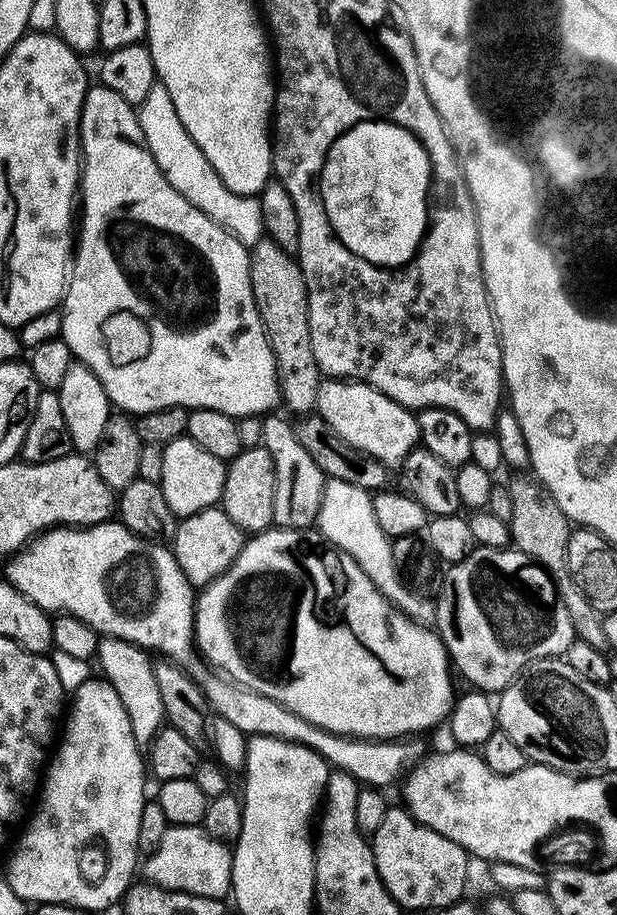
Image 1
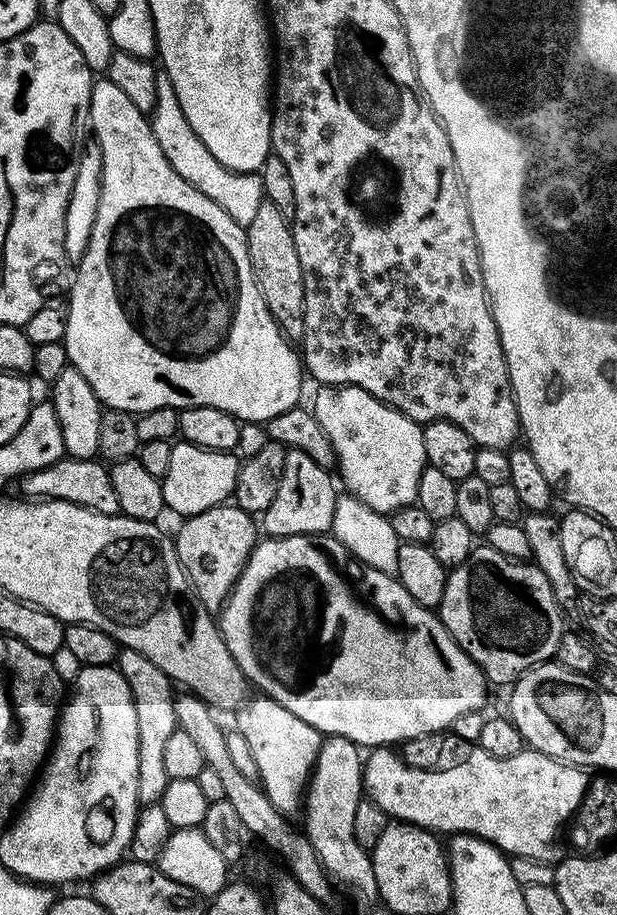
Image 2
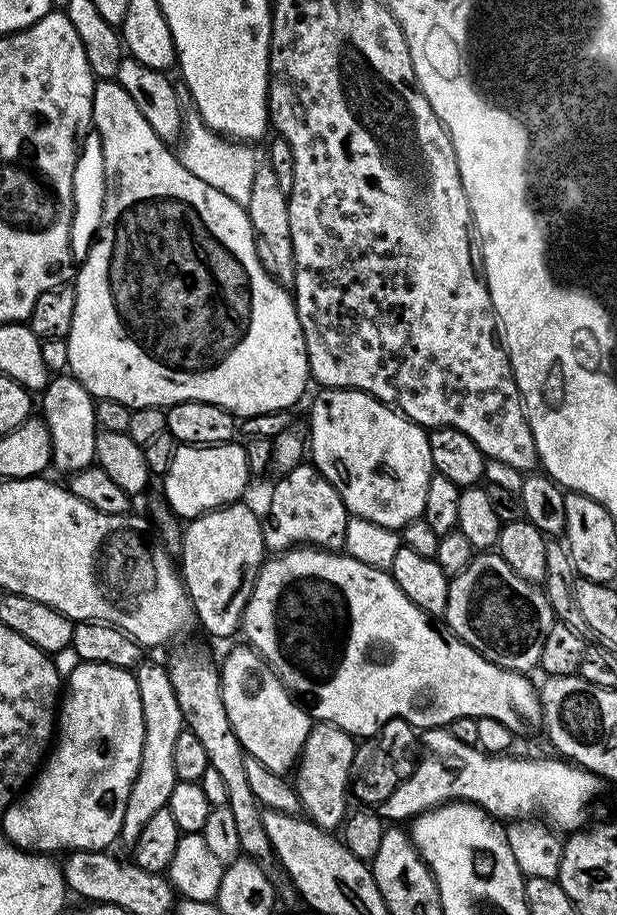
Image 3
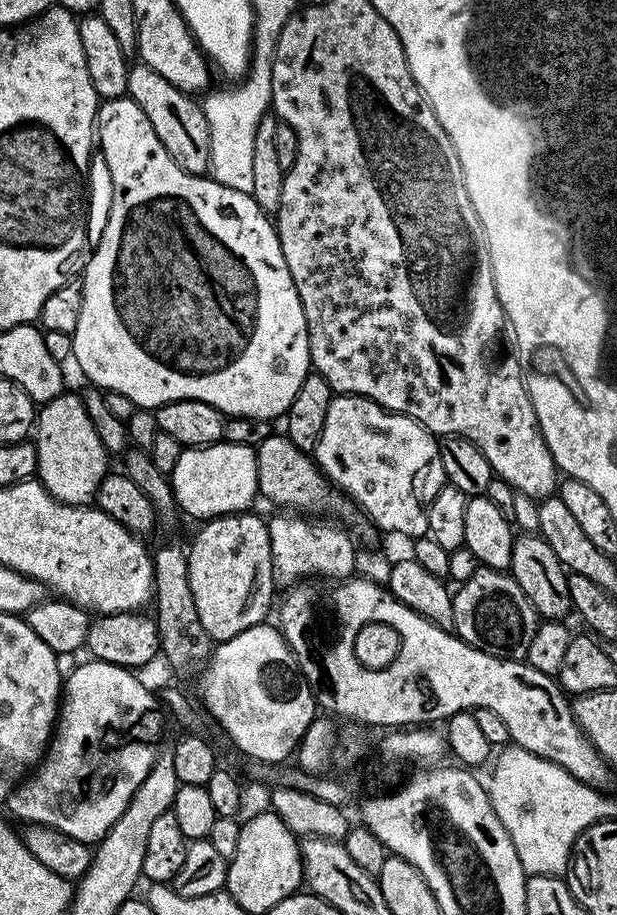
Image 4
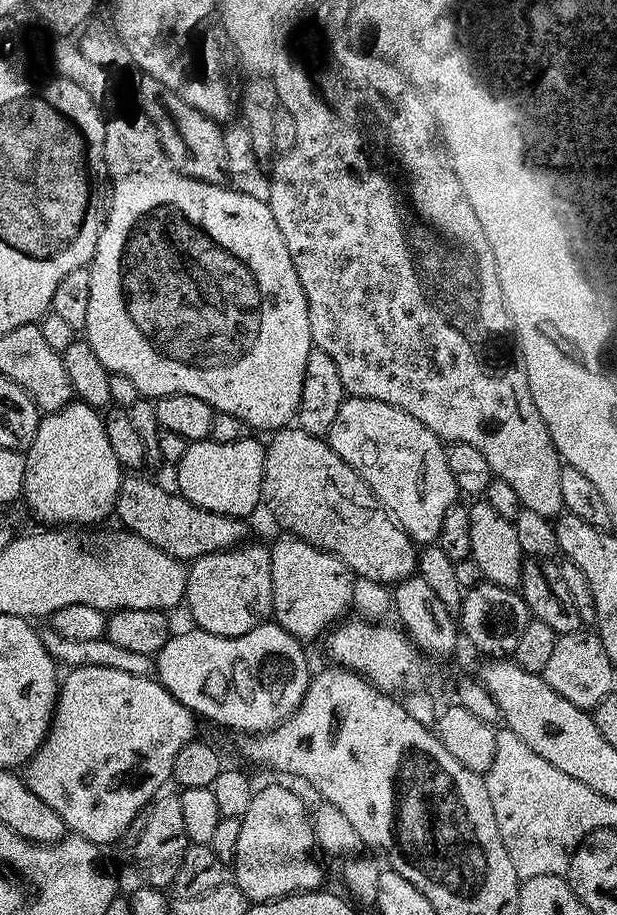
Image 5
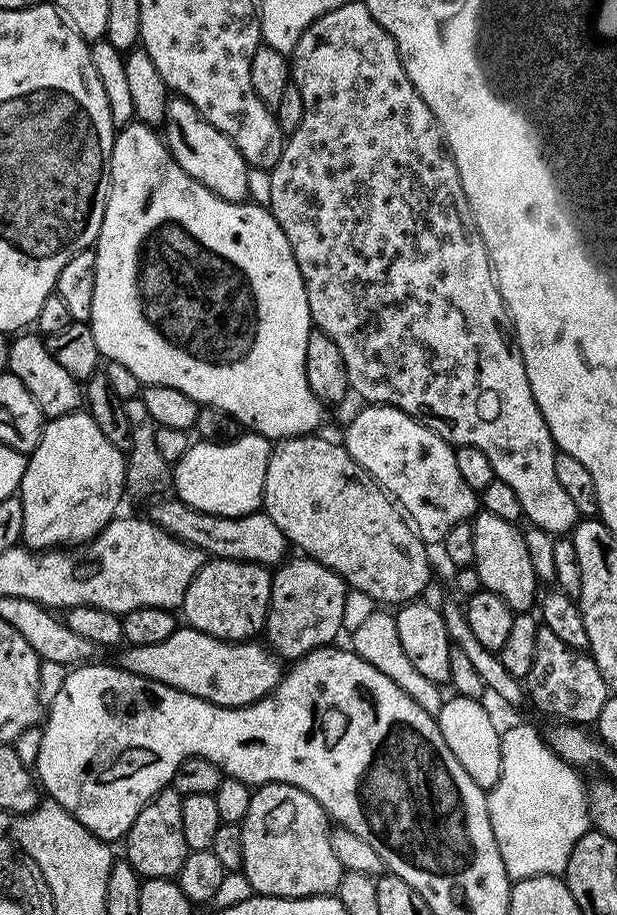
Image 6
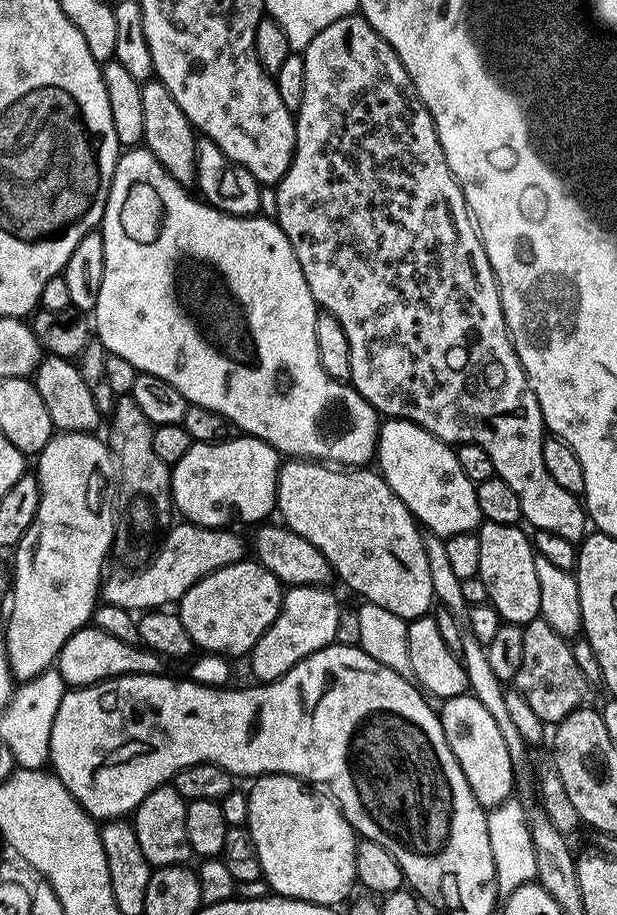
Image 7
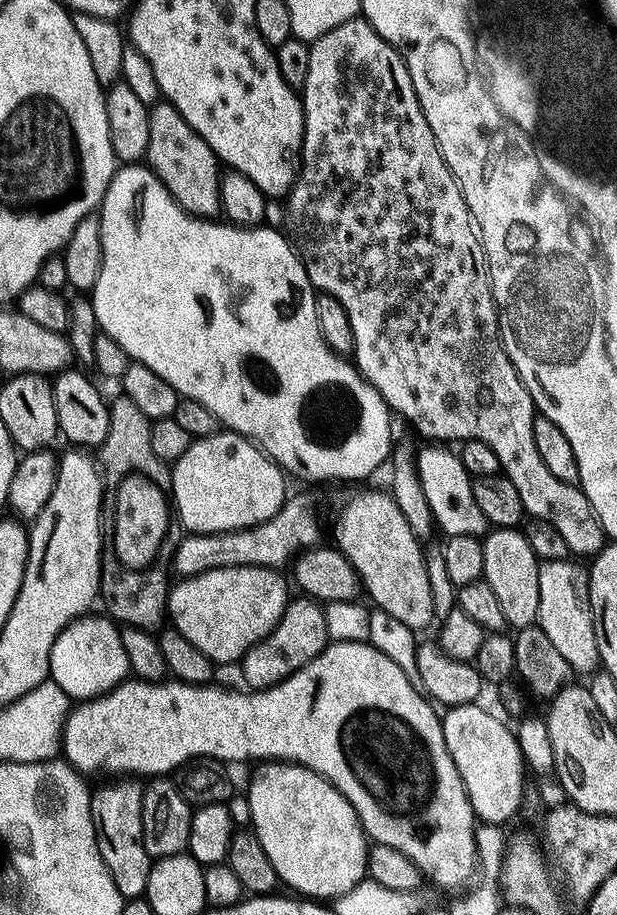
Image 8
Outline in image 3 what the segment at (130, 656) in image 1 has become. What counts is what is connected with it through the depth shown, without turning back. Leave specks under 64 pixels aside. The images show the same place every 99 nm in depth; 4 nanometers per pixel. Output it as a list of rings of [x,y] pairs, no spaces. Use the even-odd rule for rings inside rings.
[[[141,662],[134,669],[138,698],[142,698],[142,718],[144,719],[144,737],[142,738],[142,758],[138,762],[138,774],[134,786],[130,786],[130,798],[126,798],[126,814],[122,814],[120,840],[135,845],[142,834],[142,826],[150,822],[158,810],[167,808],[170,794],[178,783],[174,774],[174,746],[178,743],[178,734],[186,731],[182,710],[178,710],[178,698],[174,686],[170,686],[167,667],[163,663],[147,664]]]

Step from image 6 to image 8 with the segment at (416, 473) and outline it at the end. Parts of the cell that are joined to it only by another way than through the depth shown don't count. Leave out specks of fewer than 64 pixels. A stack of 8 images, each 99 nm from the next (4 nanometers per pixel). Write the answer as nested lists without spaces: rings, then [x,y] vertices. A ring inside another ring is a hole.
[[[428,446],[415,453],[417,473],[421,478],[421,488],[425,491],[426,501],[429,502],[433,512],[435,527],[440,532],[444,531],[445,537],[458,534],[470,534],[483,537],[489,531],[490,525],[486,514],[478,502],[474,502],[474,490],[472,489],[473,477],[468,475],[462,466],[459,455],[455,451],[447,452],[444,446]]]

